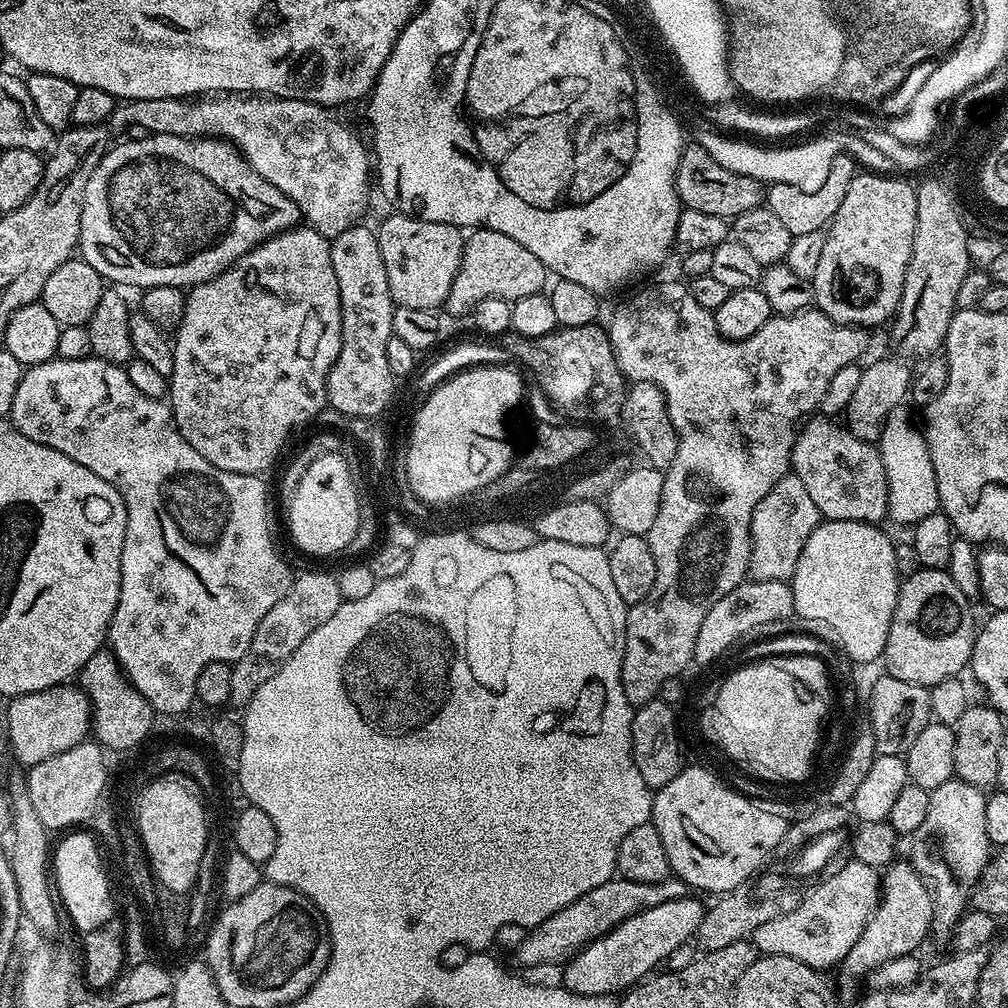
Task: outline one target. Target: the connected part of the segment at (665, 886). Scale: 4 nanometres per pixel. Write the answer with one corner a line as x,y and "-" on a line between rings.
675,876
658,883
634,882
624,877
617,877
582,894
570,906
558,910
550,918
531,929
515,949
514,956
524,966
544,966
546,964
558,964
571,959
585,945
604,936
610,930
620,925
626,918
633,917
634,914
650,910
651,907
660,906
664,902
673,901
689,895
690,889
684,880

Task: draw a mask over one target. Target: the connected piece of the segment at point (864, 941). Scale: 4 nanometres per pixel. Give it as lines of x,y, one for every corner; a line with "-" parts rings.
893,862
888,865
882,876
882,887
878,893
876,909
872,911
870,922
866,922
866,930
862,930
862,938
858,938
858,942
854,942
854,946
850,946
850,954
846,954
846,958
841,960
838,965
838,973
844,981
841,982
840,988
838,984
838,992
841,997
844,996
848,1000
855,1001
856,984
852,980
863,981
876,968
883,966
884,963
890,962
892,959
902,958
903,956
913,955
917,951
915,949
923,942
929,939
932,930
932,894
924,879
912,869
911,863

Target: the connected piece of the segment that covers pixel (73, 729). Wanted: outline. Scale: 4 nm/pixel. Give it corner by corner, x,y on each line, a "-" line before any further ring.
72,682
13,696
7,704
4,720
8,723
8,740
25,769
46,762
54,754
62,754
62,750
70,750
70,746
85,743
92,732
92,703
84,689

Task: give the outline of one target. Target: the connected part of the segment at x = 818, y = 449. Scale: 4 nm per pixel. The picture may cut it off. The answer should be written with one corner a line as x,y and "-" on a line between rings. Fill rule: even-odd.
823,414
813,415
803,421
797,431
796,441
792,447
791,471
802,478
802,486
810,494
814,506
818,506
824,520
849,520
850,522
866,522
879,525
880,519
888,516
888,483
886,482
886,466
882,466
880,450
876,444
864,444
843,423

